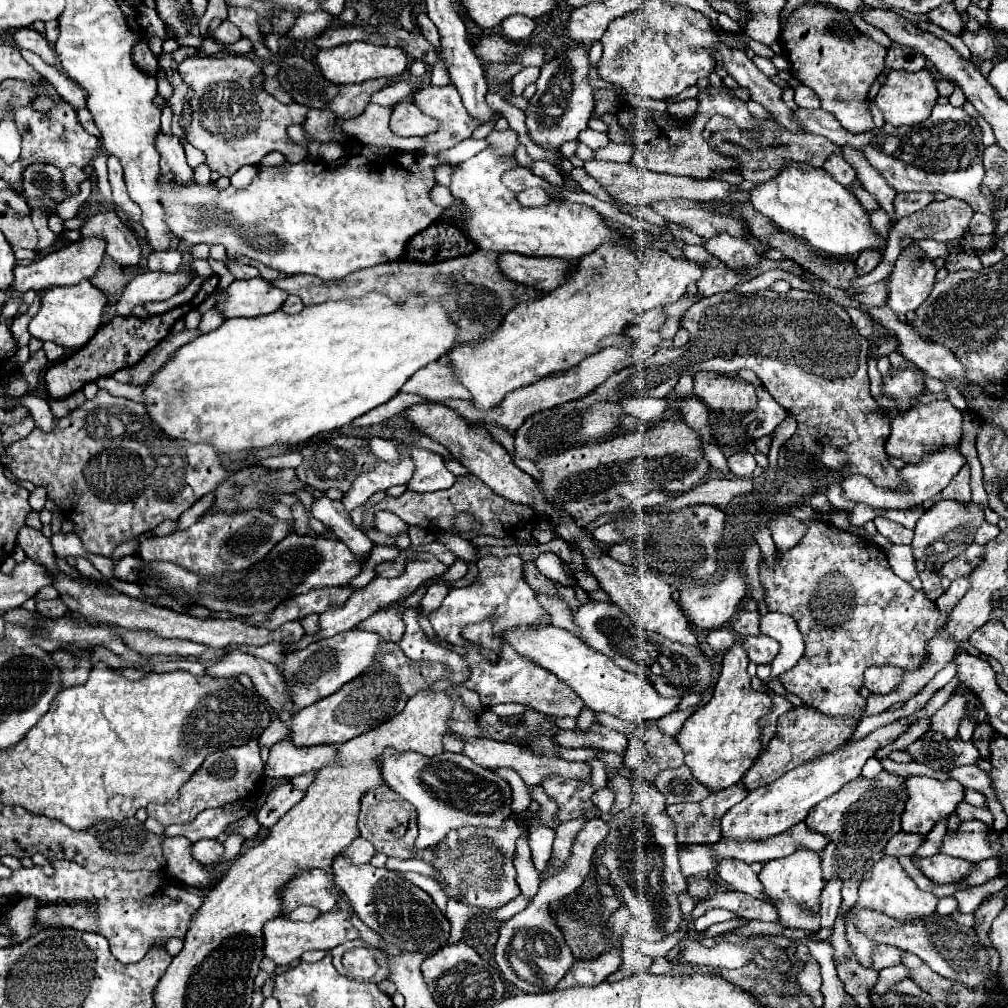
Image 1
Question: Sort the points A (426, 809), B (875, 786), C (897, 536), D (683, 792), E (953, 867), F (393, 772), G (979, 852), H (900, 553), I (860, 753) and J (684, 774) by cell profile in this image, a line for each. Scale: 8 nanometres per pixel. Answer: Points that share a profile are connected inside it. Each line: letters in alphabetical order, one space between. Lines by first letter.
A F
B
C
D J
E
G
H
I

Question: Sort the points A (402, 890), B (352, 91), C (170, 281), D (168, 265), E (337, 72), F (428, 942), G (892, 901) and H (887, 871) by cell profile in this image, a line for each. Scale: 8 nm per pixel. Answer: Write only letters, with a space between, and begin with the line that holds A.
A F
B
C
D
E
G H

